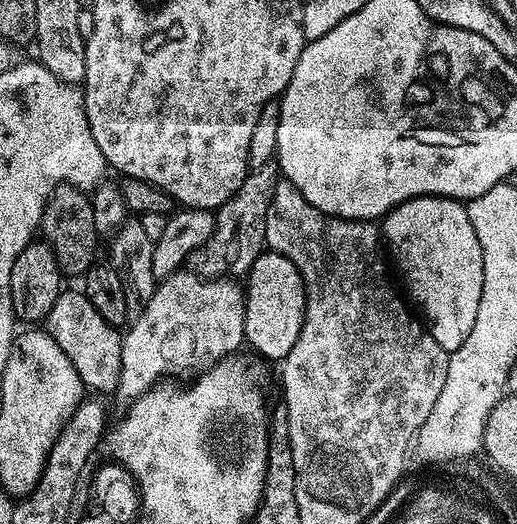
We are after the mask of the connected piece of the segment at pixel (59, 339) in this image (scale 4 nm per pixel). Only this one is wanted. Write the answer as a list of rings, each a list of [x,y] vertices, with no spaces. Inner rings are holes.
[[[62,291],[43,326],[59,348],[66,352],[88,389],[109,394],[116,391],[122,372],[122,333],[104,320],[82,291]]]

